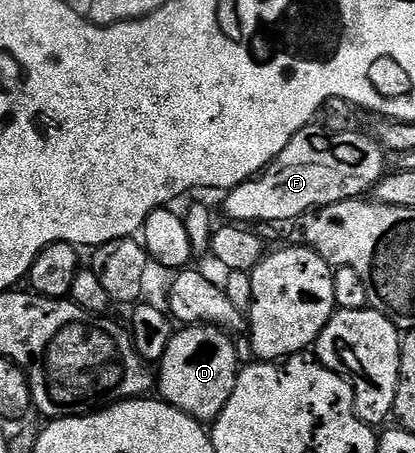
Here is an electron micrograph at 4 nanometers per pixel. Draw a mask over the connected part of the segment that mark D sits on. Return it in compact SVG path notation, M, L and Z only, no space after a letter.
M184 325L172 333L169 348L165 348L165 356L157 364L158 397L198 422L214 423L225 404L229 404L229 396L233 396L240 369L241 363L228 331L218 326Z

